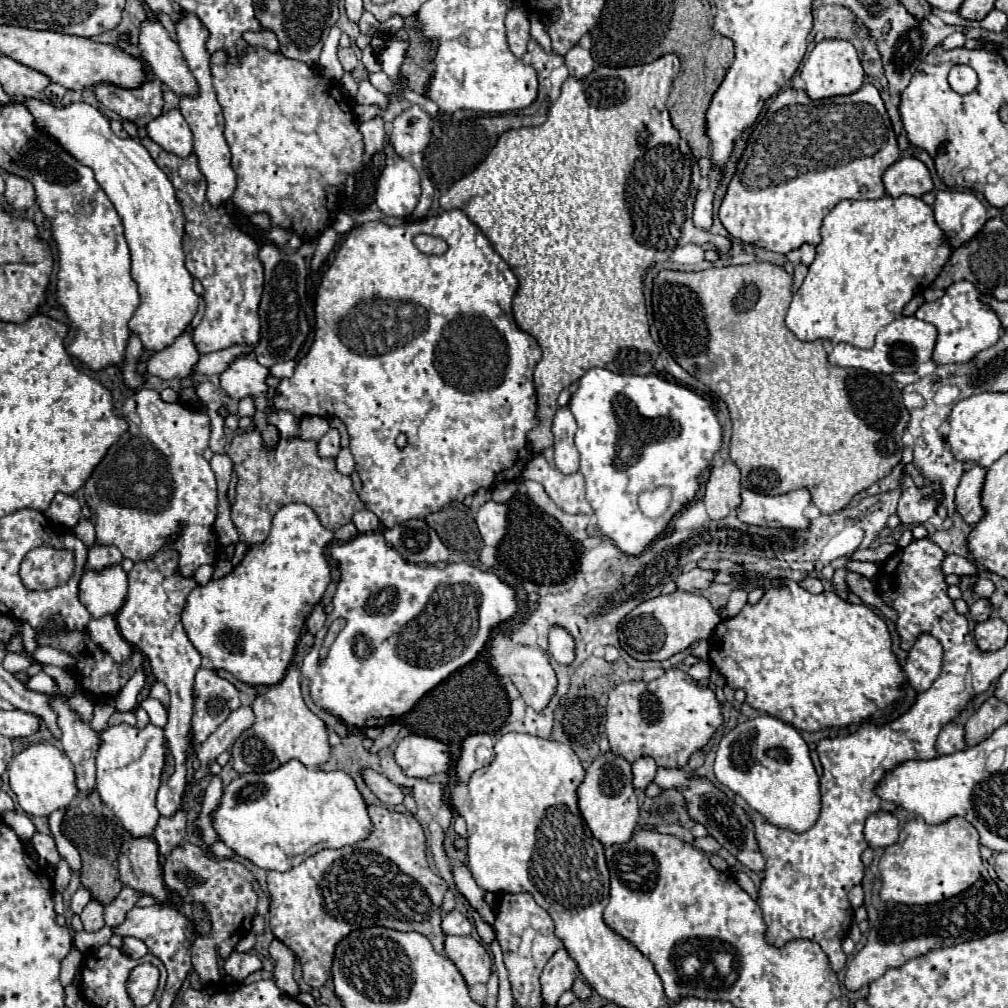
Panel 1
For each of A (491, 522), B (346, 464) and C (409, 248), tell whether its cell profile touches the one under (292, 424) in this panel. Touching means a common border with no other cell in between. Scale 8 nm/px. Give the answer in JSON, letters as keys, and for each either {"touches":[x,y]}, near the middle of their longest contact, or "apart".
{"A":"apart","B":"apart","C":{"touches":[288,411]}}

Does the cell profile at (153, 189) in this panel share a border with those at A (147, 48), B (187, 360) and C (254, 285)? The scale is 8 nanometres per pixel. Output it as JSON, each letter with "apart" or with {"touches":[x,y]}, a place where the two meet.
{"A":"apart","B":{"touches":[172,342]},"C":{"touches":[178,203]}}

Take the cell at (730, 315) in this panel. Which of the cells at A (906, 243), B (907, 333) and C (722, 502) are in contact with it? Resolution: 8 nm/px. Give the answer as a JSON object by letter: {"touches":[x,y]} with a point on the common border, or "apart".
{"A":{"touches":[794,333]},"B":{"touches":[853,367]},"C":{"touches":[739,471]}}

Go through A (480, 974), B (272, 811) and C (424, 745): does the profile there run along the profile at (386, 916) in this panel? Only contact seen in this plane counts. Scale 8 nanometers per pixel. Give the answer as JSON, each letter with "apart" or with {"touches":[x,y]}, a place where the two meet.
{"A":{"touches":[443,943]},"B":{"touches":[330,847]},"C":"apart"}

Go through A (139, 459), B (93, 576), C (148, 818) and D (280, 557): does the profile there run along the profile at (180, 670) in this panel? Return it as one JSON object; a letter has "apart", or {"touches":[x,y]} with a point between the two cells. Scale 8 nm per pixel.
{"A":{"touches":[174,549]},"B":{"touches":[126,595]},"C":{"touches":[155,800]},"D":{"touches":[184,626]}}

